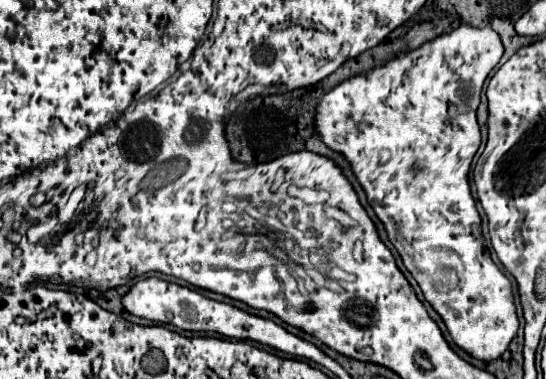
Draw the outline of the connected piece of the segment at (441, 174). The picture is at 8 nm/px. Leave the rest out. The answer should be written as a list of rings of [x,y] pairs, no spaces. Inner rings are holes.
[[[460,26],[382,68],[344,80],[322,98],[316,112],[316,132],[324,138],[328,148],[342,152],[352,164],[358,182],[366,190],[370,206],[404,258],[404,266],[444,320],[452,340],[484,362],[500,358],[518,332],[510,280],[502,276],[486,250],[481,217],[468,184],[470,162],[480,146],[476,108],[480,104],[482,84],[500,62],[502,54],[502,40],[492,28]],[[444,266],[454,268],[458,274],[456,288],[446,294],[438,292],[432,284],[434,272]]]

